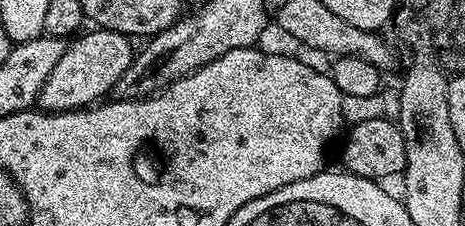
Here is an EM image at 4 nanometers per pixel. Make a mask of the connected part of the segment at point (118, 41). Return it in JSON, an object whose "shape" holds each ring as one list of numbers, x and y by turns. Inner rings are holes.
{"shape":[[98,28,92,29,90,32,92,34,80,33,68,45,61,60,57,60,53,72,49,72,49,80,45,80,37,101,42,109,48,112,81,110,98,103,112,93,117,80,121,79,125,70,130,67,133,57,133,49,131,50,133,42,128,35]]}

